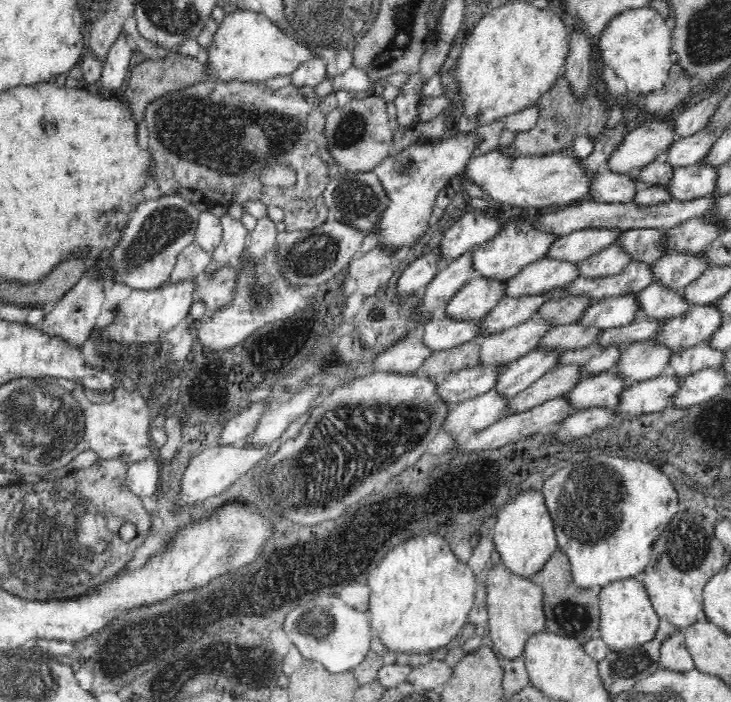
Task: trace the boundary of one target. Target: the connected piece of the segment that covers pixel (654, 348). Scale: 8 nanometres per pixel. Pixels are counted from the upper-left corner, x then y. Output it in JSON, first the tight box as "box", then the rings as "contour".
{"box":[613,338,675,383],"contour":[[[656,338],[639,340],[631,343],[631,345],[622,352],[620,362],[618,362],[613,369],[620,371],[624,377],[628,377],[628,382],[637,383],[638,381],[660,377],[662,374],[668,373],[670,360],[672,360],[672,356],[674,356],[675,353],[668,343],[658,341]]]}

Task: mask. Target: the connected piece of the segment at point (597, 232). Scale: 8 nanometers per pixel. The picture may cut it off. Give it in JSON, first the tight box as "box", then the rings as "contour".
{"box":[548,228,624,264],"contour":[[[585,228],[561,238],[550,248],[548,257],[566,259],[578,264],[601,248],[617,243],[624,235],[623,228]]]}

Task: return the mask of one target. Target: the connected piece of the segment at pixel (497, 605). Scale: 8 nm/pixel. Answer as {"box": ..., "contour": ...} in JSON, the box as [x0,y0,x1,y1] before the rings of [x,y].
{"box":[482,562,545,659],"contour":[[[498,562],[484,570],[482,581],[486,590],[487,622],[489,636],[494,647],[505,658],[513,659],[521,656],[525,640],[536,631],[545,628],[545,612],[543,611],[544,592],[539,584],[524,575],[512,573],[512,569]]]}

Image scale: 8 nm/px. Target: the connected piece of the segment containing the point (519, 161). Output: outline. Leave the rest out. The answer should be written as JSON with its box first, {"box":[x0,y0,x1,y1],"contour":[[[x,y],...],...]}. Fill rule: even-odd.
{"box":[463,149,594,210],"contour":[[[496,149],[470,158],[463,174],[486,191],[496,203],[535,210],[545,206],[564,208],[582,202],[582,198],[592,192],[594,178],[594,174],[584,168],[582,158],[578,158],[571,150],[554,151],[546,155],[510,157],[502,156]]]}

